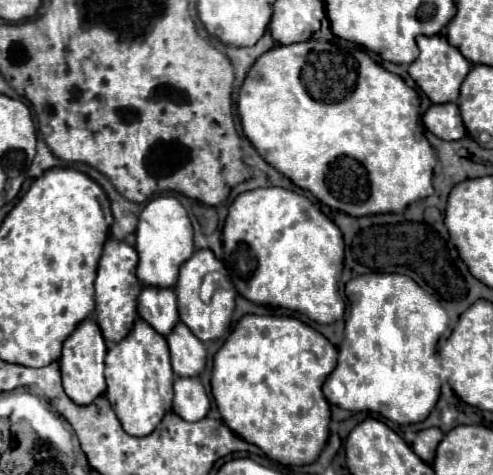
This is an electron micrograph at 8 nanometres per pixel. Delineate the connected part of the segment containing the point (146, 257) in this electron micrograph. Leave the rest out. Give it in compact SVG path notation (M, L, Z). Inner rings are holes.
M156 196L152 198L140 214L138 230L136 230L136 252L140 256L138 262L138 280L144 286L154 284L156 288L174 288L178 280L178 268L194 254L192 242L192 222L188 212L174 196Z

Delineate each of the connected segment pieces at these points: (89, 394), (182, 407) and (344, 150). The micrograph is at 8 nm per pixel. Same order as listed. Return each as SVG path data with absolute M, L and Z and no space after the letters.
M88 318L76 326L76 330L66 338L60 358L60 372L62 372L62 384L70 400L78 406L90 404L94 398L102 396L106 392L104 382L104 356L106 356L106 342L102 338L102 332L98 324Z
M198 378L174 380L174 406L172 412L186 422L198 422L208 414L210 400Z
M306 40L306 42L290 44L290 46L276 46L268 52L264 52L250 68L246 80L240 88L240 94L238 94L238 114L240 114L242 130L244 130L246 138L252 142L252 146L258 150L258 154L270 166L274 166L278 172L282 172L286 178L290 178L296 186L312 192L322 204L326 204L334 210L342 210L344 214L350 214L350 216L374 216L374 214L382 214L382 212L404 212L408 204L422 200L434 192L432 170L436 164L436 154L434 154L430 142L426 140L426 136L422 134L419 108L420 98L418 98L416 90L410 88L400 76L396 76L396 74L384 70L380 64L376 64L364 50L360 50L360 48L344 50L344 48L338 48L336 44L322 42L322 40Z

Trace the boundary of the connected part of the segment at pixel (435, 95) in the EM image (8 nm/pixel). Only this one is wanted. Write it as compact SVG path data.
M418 36L418 48L420 56L410 64L408 74L412 80L424 90L424 94L434 102L434 104L446 104L446 102L456 102L458 100L458 90L466 74L470 72L470 62L454 48L448 44L446 36Z

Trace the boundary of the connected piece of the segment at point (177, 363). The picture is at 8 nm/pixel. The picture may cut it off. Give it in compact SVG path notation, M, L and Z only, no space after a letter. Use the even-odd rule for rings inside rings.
M178 322L174 330L166 336L172 356L172 368L176 376L198 376L206 366L206 348L204 344L186 328L186 324Z

